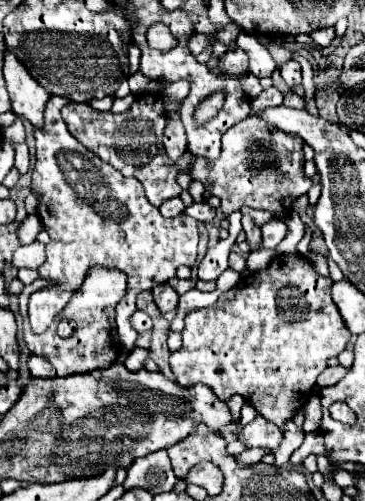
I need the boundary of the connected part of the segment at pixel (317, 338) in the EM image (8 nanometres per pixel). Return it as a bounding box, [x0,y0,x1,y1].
[169,255,349,429]

